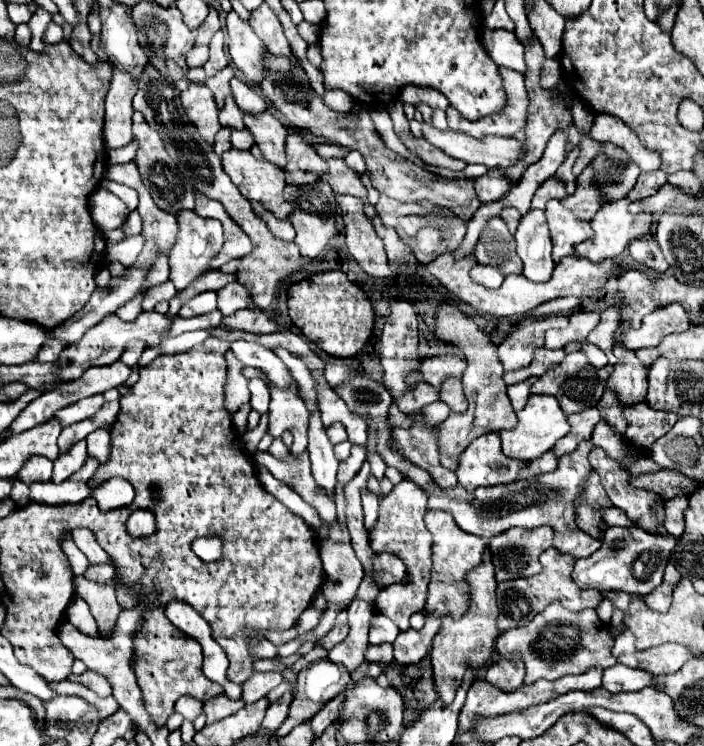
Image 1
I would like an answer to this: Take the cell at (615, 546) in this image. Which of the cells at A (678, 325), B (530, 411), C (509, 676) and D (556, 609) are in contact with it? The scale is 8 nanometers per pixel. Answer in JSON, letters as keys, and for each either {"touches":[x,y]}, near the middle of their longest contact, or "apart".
{"A":"apart","B":"apart","C":"apart","D":"apart"}

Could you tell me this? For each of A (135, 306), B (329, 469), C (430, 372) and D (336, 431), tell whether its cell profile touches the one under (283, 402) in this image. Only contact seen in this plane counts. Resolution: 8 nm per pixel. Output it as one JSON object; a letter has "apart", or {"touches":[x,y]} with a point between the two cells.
{"A":"apart","B":{"touches":[307,433]},"C":"apart","D":"apart"}

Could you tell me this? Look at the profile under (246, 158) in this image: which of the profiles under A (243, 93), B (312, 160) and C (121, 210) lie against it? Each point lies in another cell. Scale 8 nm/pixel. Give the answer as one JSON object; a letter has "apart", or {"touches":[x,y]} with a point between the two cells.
{"A":"apart","B":{"touches":[286,177]},"C":"apart"}

